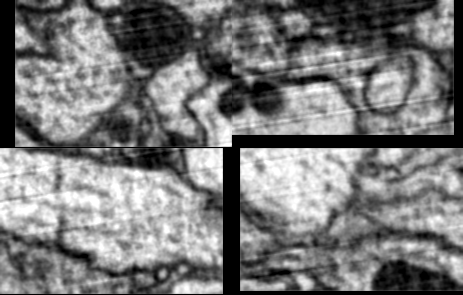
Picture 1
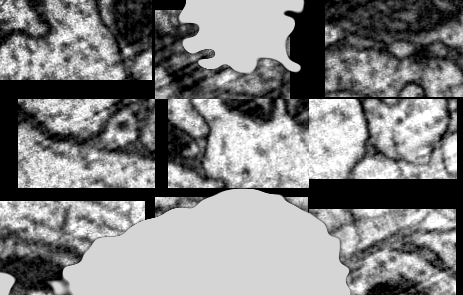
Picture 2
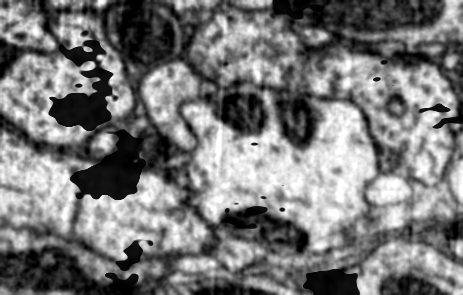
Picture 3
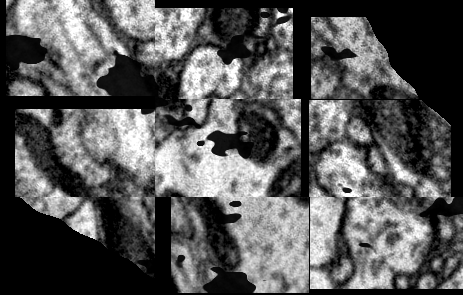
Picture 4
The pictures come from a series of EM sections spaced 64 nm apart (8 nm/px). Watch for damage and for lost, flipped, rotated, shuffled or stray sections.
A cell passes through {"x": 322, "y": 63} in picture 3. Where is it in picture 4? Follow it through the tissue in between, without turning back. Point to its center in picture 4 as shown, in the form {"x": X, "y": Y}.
{"x": 388, "y": 234}

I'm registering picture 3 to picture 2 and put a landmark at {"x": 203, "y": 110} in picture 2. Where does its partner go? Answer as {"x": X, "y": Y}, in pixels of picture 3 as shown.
{"x": 190, "y": 119}

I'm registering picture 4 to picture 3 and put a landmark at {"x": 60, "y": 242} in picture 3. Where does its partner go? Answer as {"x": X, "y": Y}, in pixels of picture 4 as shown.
{"x": 50, "y": 89}

